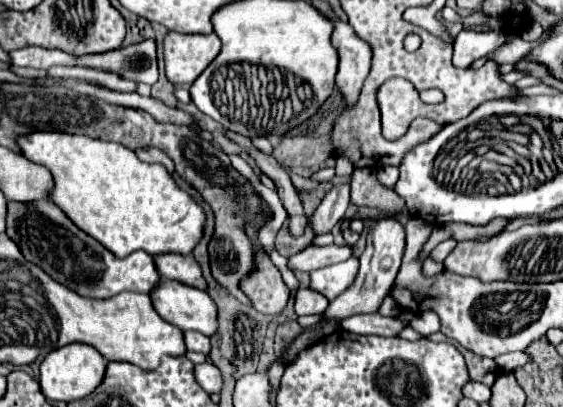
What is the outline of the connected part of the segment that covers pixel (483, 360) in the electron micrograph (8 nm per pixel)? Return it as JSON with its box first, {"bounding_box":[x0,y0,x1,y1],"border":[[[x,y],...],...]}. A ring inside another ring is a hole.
{"bounding_box":[449,339,501,387],"border":[[[451,339],[449,343],[455,345],[455,347],[463,353],[463,357],[465,357],[465,361],[467,361],[467,367],[469,367],[471,381],[481,381],[481,383],[485,383],[487,387],[491,387],[491,385],[495,383],[497,373],[501,373],[499,367],[497,367],[497,363],[495,363],[495,359],[487,359],[487,357],[475,355],[473,351],[469,351],[469,349],[465,349],[463,345],[459,345],[455,339]]]}

